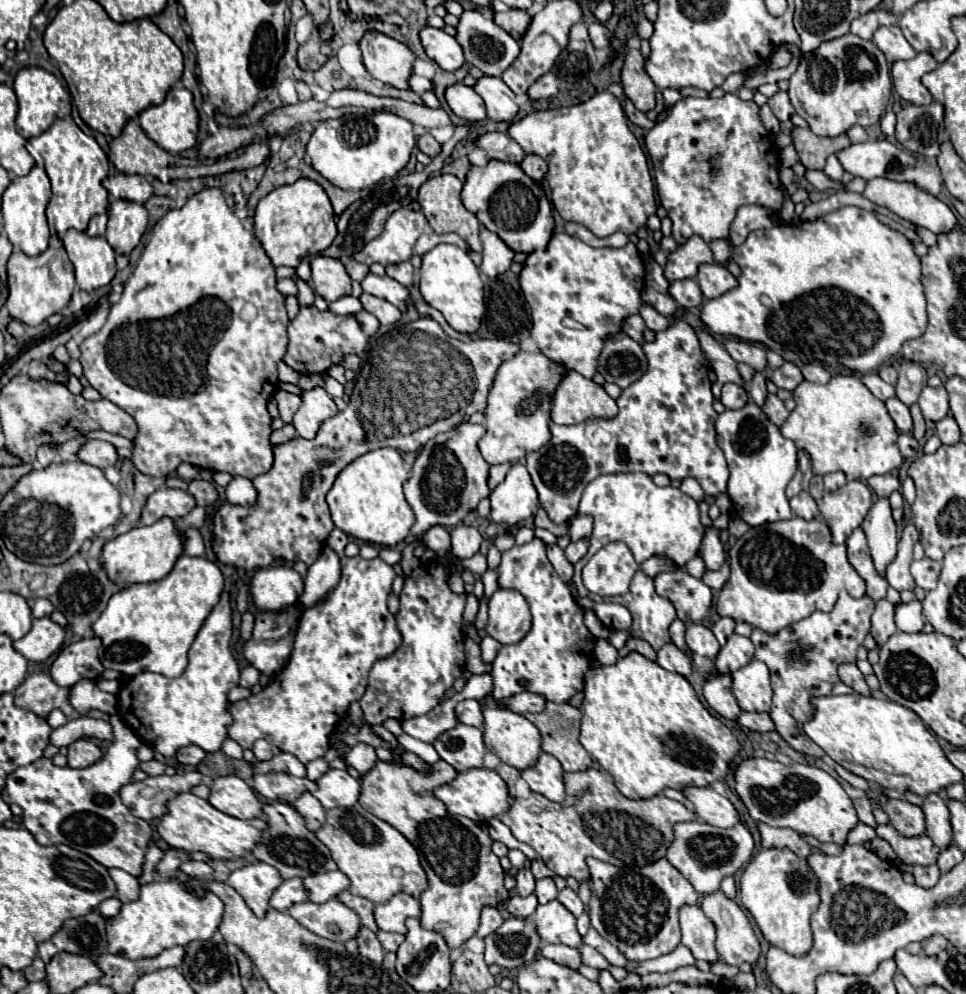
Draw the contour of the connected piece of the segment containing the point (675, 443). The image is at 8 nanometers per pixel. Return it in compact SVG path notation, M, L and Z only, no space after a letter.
M674 321L668 329L658 331L652 343L644 343L648 357L648 371L630 387L626 387L618 399L620 413L614 419L588 419L576 425L550 425L552 439L534 453L526 455L526 467L532 475L534 487L540 495L540 503L552 521L564 523L576 515L580 495L584 487L604 473L666 473L670 479L694 477L706 491L706 495L720 495L726 491L728 469L720 447L716 445L716 411L712 409L710 391L710 365L702 355L698 337L686 321Z

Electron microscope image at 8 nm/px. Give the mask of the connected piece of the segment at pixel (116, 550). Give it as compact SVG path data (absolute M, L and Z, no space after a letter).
M164 517L154 525L140 525L130 529L124 535L108 541L102 549L104 569L116 585L132 585L132 583L152 583L166 577L178 557L184 555L184 533L180 535L180 527L174 519Z

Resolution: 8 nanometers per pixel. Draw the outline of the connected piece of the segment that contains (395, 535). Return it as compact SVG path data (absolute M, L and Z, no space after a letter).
M382 447L356 457L338 473L332 489L326 493L334 525L362 541L380 545L402 543L414 525L414 513L404 497L404 483L408 477L410 471L396 449Z

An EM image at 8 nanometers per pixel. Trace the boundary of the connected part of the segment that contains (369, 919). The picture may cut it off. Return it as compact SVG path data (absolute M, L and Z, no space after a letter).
M350 891L340 893L340 895L338 895L338 899L340 899L346 907L354 909L354 911L360 915L360 919L362 919L362 925L364 925L364 927L372 929L374 933L378 931L378 927L376 927L376 923L374 923L374 903L372 903L372 901L364 899L364 897L356 897L356 895L352 895Z

